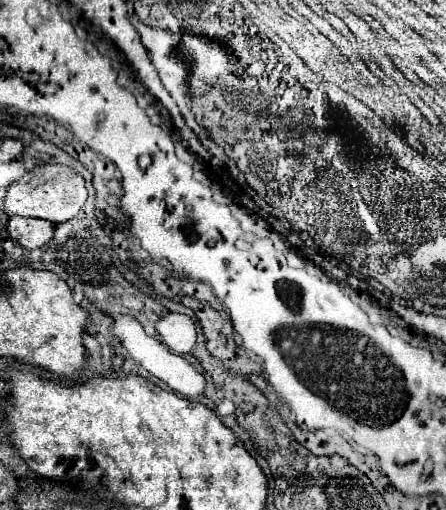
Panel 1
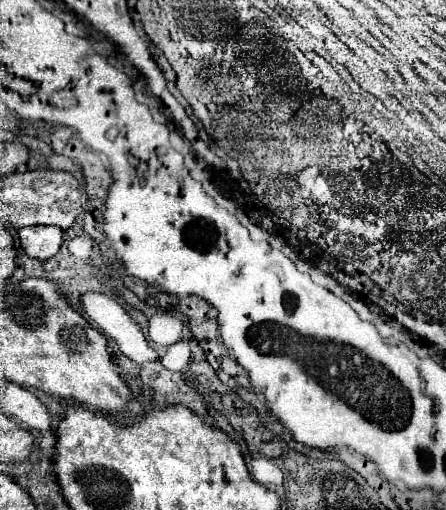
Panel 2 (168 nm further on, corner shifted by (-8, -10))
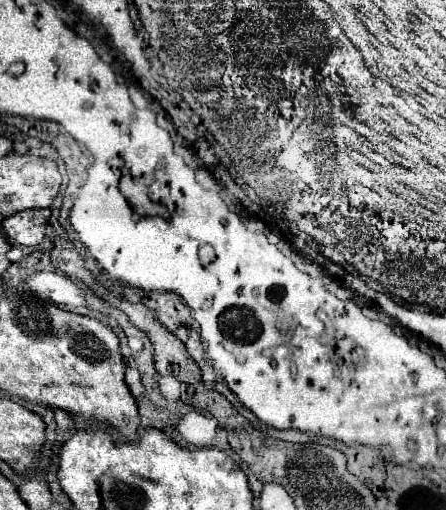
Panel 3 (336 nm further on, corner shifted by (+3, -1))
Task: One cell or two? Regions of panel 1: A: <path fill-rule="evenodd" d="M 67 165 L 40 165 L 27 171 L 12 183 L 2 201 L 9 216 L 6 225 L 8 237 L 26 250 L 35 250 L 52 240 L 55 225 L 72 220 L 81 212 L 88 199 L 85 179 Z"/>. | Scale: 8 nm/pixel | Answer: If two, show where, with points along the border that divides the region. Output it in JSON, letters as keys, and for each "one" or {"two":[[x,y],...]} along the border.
{"A":{"two":[[9,216],[22,215],[43,218],[54,226]]}}

